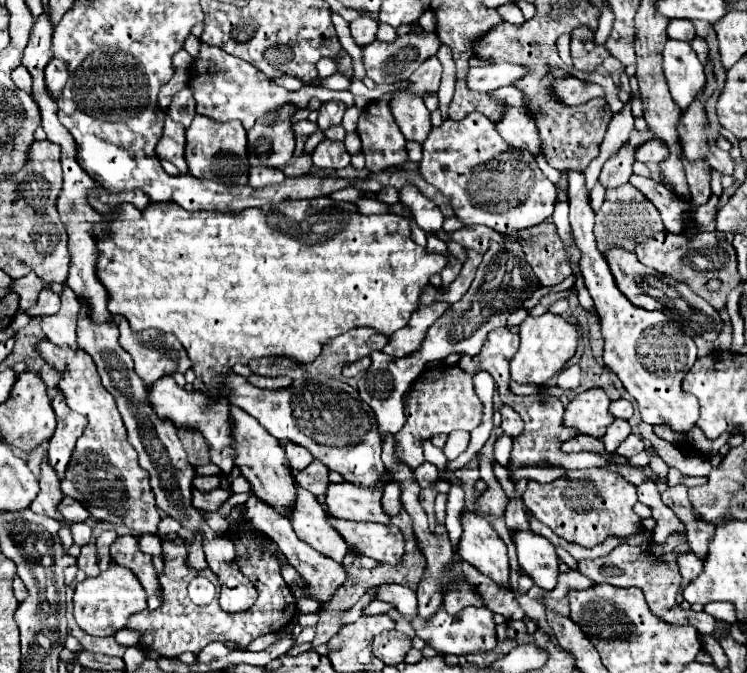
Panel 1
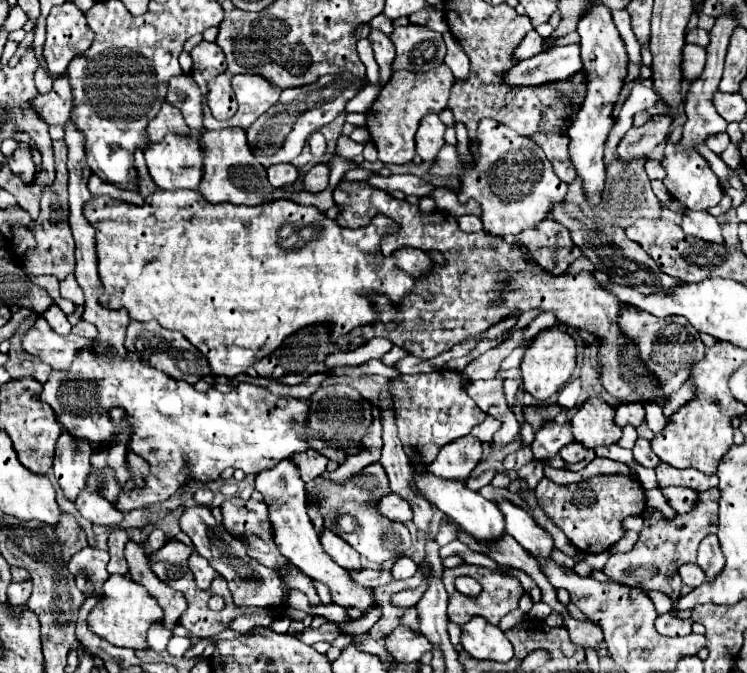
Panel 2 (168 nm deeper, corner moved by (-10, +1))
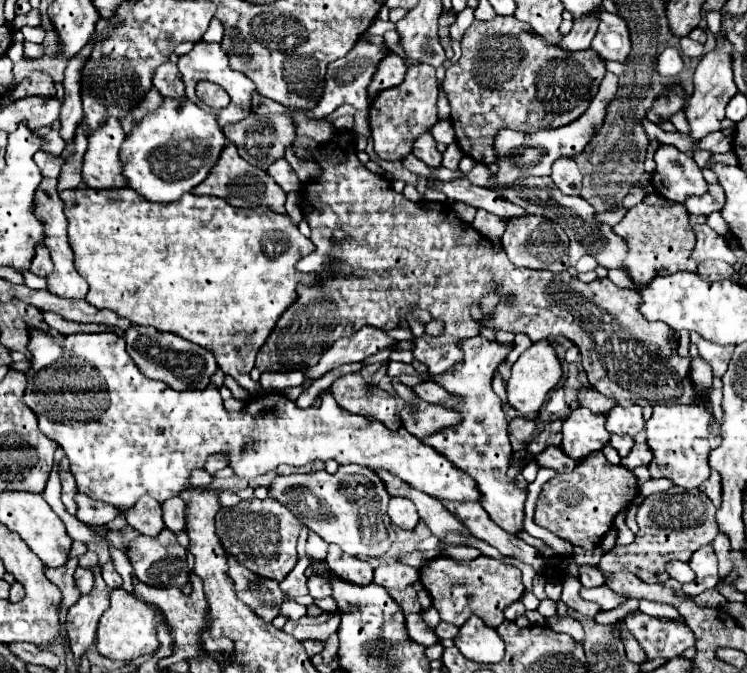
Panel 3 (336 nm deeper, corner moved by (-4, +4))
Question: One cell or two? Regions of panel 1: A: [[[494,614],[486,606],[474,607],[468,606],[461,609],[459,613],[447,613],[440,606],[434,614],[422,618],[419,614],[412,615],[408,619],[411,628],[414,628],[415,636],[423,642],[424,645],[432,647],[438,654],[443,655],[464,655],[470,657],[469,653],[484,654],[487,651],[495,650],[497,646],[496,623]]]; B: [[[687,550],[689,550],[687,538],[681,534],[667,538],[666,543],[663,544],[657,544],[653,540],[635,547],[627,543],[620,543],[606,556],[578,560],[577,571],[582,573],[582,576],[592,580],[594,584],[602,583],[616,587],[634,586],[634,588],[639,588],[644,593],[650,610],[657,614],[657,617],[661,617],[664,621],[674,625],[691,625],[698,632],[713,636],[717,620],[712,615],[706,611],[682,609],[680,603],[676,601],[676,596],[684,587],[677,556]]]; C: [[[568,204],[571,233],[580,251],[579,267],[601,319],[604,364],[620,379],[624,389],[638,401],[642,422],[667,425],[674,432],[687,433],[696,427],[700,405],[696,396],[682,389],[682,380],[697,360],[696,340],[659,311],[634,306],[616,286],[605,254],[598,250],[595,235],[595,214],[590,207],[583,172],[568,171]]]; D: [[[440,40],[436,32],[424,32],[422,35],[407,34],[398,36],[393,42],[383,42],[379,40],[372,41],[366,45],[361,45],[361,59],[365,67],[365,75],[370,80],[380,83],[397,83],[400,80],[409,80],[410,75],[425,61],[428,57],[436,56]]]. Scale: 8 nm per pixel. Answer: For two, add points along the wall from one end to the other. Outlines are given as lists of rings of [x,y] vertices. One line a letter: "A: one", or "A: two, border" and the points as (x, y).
A: one
B: one
C: one
D: one

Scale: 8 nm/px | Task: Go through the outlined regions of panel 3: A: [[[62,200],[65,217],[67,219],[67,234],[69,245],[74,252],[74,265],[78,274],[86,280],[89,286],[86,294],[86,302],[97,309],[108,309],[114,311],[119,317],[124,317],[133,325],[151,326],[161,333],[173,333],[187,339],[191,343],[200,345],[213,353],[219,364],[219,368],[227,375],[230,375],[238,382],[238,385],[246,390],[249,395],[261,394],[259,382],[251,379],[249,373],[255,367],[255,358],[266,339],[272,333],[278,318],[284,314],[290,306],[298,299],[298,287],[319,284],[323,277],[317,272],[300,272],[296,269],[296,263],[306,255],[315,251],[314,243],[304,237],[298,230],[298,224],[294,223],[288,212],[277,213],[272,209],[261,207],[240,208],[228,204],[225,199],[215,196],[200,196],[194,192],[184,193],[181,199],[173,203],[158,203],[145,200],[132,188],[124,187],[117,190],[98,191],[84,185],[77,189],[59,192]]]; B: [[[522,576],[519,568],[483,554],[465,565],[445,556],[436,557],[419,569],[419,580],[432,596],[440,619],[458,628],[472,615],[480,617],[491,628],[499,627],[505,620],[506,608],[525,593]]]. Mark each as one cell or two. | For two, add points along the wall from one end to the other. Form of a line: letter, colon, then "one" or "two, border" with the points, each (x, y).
A: one
B: one

